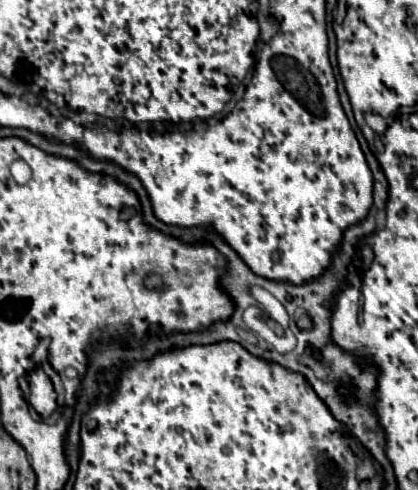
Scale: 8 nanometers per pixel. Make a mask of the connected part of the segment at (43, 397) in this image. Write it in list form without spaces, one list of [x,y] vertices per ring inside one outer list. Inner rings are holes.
[[[31,371],[27,375],[27,379],[29,379],[29,387],[31,387],[31,405],[33,405],[33,409],[41,417],[51,417],[57,409],[53,383],[41,371]]]

